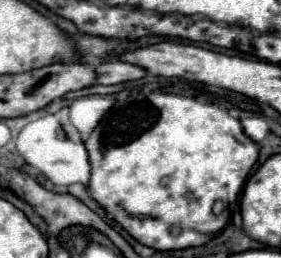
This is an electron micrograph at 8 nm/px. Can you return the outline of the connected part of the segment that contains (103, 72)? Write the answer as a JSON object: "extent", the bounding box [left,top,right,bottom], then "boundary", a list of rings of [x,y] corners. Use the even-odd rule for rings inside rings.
{"extent":[94,61,146,85],"boundary":[[[122,61],[100,63],[94,71],[96,71],[96,83],[100,85],[116,85],[146,75],[146,71],[138,71],[138,67],[130,67],[130,63],[122,63]]]}

